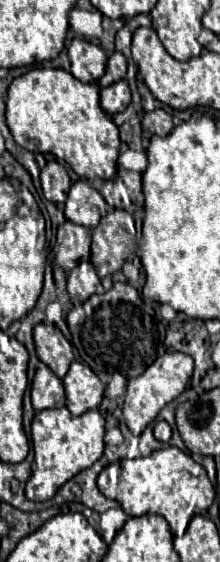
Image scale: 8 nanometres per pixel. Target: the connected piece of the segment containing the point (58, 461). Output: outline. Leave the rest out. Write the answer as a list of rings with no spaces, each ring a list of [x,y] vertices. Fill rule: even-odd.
[[[68,408],[42,410],[32,420],[32,446],[36,470],[26,482],[26,498],[34,502],[50,500],[62,484],[74,478],[80,470],[90,468],[104,452],[104,418],[98,410],[88,410],[82,416],[72,416]]]

